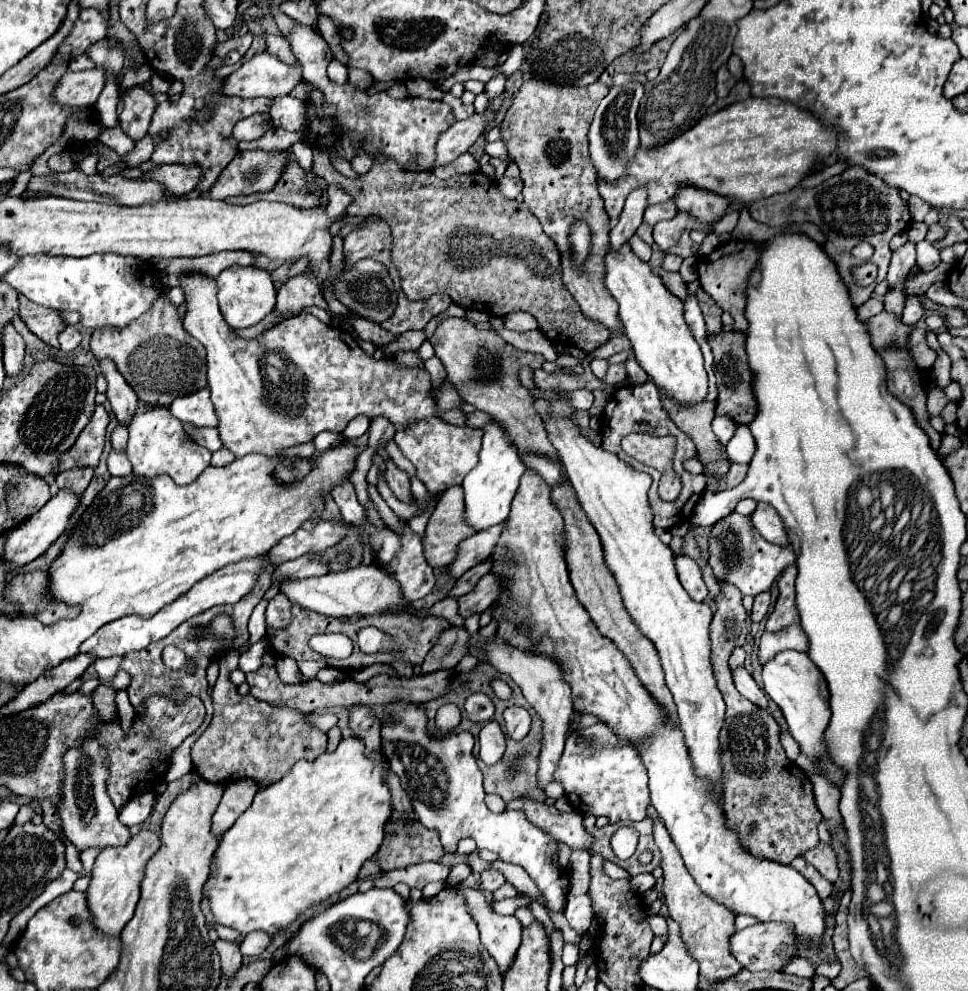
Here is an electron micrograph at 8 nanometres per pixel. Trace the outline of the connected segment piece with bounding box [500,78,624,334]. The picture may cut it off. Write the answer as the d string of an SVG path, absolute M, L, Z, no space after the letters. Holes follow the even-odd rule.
M526 80L520 92L514 96L512 106L506 110L500 122L502 140L508 146L510 158L518 164L524 180L524 204L540 220L544 232L558 244L562 254L564 284L580 304L584 316L610 328L612 334L622 334L622 322L618 318L618 304L612 300L602 284L604 278L604 254L608 250L608 226L610 218L604 212L604 200L598 194L596 172L588 160L588 126L600 104L608 94L608 86L594 82L586 88L562 88L540 80ZM574 220L586 220L592 228L592 256L586 260L586 274L578 276L572 270L568 254L568 228Z

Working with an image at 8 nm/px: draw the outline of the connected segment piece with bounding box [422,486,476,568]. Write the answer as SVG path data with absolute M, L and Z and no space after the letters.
M452 486L438 498L436 510L426 526L426 540L422 544L428 564L446 568L456 560L460 540L472 534L476 534L476 530L464 524L464 490L462 486Z

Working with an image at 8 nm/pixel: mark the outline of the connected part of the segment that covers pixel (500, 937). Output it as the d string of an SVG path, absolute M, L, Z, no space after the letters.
M452 884L458 888L466 900L472 918L478 922L482 946L492 954L498 962L500 972L512 964L522 939L522 924L516 916L500 916L492 910L492 904L486 902L484 892L478 888L470 888L466 884Z

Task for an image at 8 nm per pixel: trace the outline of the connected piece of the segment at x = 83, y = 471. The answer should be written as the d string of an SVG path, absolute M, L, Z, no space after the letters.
M72 468L72 470L64 470L56 476L56 482L60 488L70 488L76 492L84 492L86 486L90 484L90 478L94 474L94 468Z

